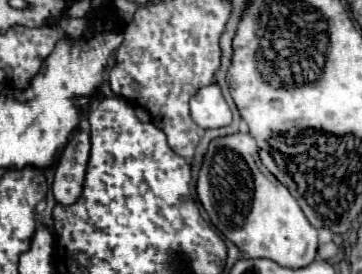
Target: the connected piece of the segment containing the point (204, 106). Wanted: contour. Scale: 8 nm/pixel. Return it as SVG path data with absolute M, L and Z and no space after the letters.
M217 83L201 87L191 97L189 107L191 107L191 119L201 129L215 129L215 127L225 127L231 123L231 111Z

